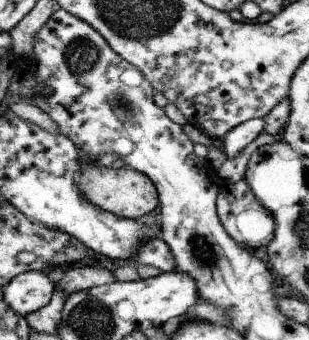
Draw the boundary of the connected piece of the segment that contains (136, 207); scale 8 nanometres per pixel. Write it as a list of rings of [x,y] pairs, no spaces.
[[[85,157],[81,159],[80,191],[89,202],[93,203],[93,206],[101,207],[101,210],[109,211],[121,218],[133,220],[146,216],[157,208],[157,204],[160,203],[157,189],[142,172],[129,167],[107,168],[97,165],[95,159]]]

